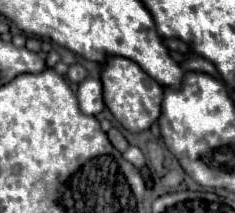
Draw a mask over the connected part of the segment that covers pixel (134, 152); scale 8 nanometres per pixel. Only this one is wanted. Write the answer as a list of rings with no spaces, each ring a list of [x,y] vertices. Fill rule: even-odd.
[[[130,146],[126,152],[124,152],[124,158],[128,160],[128,162],[132,162],[136,168],[142,168],[144,166],[144,154],[142,154],[142,150],[138,148],[138,146]]]

